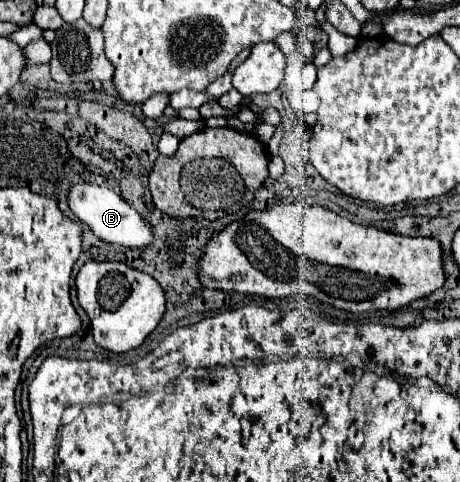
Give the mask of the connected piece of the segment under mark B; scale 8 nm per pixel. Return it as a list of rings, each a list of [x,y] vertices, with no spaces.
[[[81,180],[69,188],[67,202],[69,202],[71,212],[81,222],[85,222],[97,238],[101,238],[105,242],[119,244],[125,248],[141,248],[141,250],[153,242],[151,226],[147,222],[143,222],[143,218],[137,214],[137,210],[131,204],[127,204],[119,194],[115,194],[107,186],[99,186],[95,182]]]

